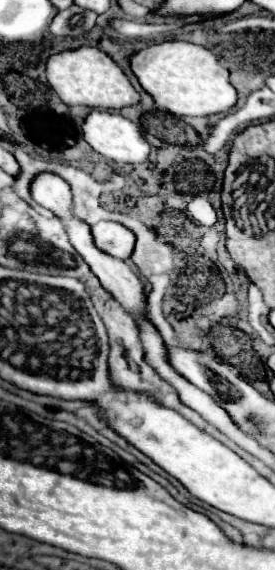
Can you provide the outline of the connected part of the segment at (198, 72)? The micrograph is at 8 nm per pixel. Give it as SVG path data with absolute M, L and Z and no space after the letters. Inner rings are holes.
M187 41L155 43L131 57L131 69L137 75L141 87L153 97L155 105L177 117L229 113L237 105L237 89L231 85L229 71L221 67L217 57L201 45Z

